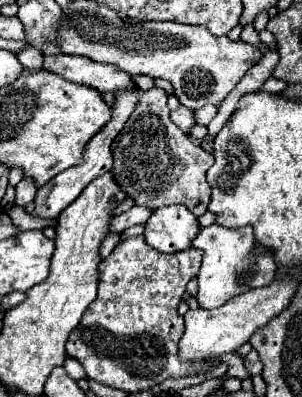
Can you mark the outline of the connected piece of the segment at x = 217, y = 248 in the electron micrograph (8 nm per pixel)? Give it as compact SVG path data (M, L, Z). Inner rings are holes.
M210 225L200 229L200 237L196 237L194 243L196 249L204 251L202 267L198 273L198 303L204 309L214 309L224 305L224 301L232 299L234 295L246 293L254 287L264 287L276 277L276 261L274 253L256 253L256 239L252 225L240 227L240 229L228 229L222 225Z

